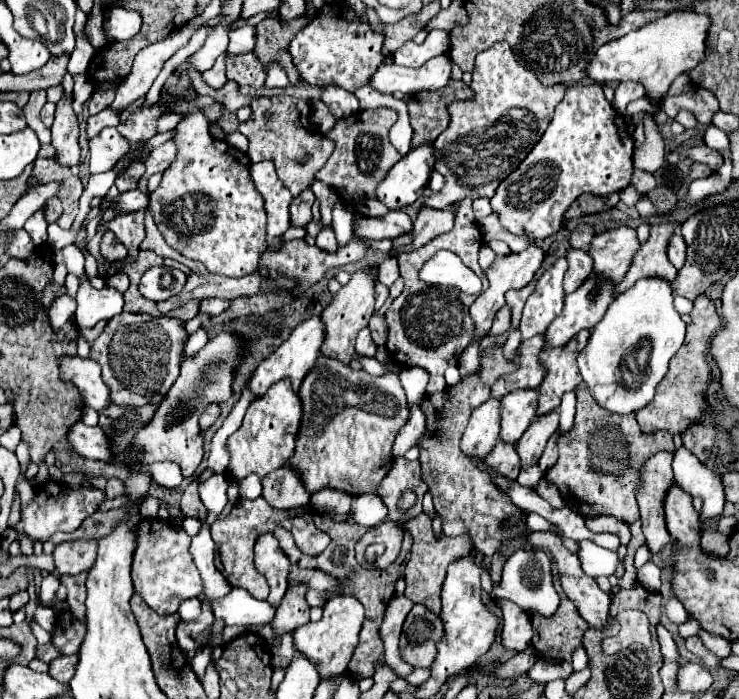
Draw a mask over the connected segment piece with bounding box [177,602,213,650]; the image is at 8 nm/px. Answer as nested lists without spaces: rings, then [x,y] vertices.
[[[203,602],[203,612],[197,620],[185,622],[177,626],[177,644],[181,650],[199,650],[209,638],[209,630],[213,624],[211,608]]]

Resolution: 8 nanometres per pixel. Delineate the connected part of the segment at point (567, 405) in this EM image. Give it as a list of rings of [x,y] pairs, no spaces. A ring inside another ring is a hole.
[[[575,391],[564,394],[561,404],[558,407],[560,414],[559,431],[569,431],[574,422],[574,416],[576,412],[576,394]]]

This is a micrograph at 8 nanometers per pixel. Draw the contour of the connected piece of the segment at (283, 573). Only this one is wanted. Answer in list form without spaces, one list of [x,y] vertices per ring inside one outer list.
[[[265,534],[255,544],[255,566],[259,566],[259,570],[263,570],[263,574],[267,574],[267,582],[271,588],[267,602],[273,608],[277,608],[289,586],[291,562],[279,548],[279,542],[275,542],[273,534]]]

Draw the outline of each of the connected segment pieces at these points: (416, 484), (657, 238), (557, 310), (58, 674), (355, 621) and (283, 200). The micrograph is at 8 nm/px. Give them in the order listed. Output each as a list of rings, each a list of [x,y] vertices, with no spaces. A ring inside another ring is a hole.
[[[401,458],[401,464],[393,464],[393,470],[389,472],[387,478],[383,478],[383,482],[379,486],[379,496],[389,508],[387,520],[405,522],[409,518],[415,518],[421,512],[421,500],[423,500],[425,492],[427,492],[427,484],[423,482],[419,460]],[[407,490],[417,496],[417,502],[411,508],[401,510],[397,506],[397,502],[399,502],[401,494]]]
[[[663,222],[663,224],[651,226],[651,234],[647,242],[639,248],[639,254],[635,254],[635,262],[631,264],[631,270],[619,284],[619,292],[625,292],[639,278],[645,278],[645,276],[661,276],[667,280],[675,280],[677,268],[667,258],[667,242],[675,232],[675,228],[681,228],[681,222],[677,224]]]
[[[557,258],[555,264],[551,264],[541,274],[535,292],[527,298],[523,308],[523,318],[519,324],[521,342],[547,330],[547,326],[561,314],[565,304],[565,290],[563,290],[565,272],[567,272],[567,260]]]
[[[79,654],[61,656],[49,664],[49,674],[59,682],[69,682],[75,674],[75,666],[79,662]]]
[[[335,594],[323,606],[323,618],[319,622],[309,622],[295,630],[295,648],[301,650],[313,664],[319,664],[319,676],[331,678],[343,674],[357,646],[357,636],[365,620],[365,608],[353,594]]]
[[[271,160],[255,162],[251,166],[251,178],[265,198],[265,210],[267,210],[267,248],[277,250],[281,246],[281,234],[289,228],[289,204],[291,204],[291,192],[279,182],[275,174],[275,166]]]

